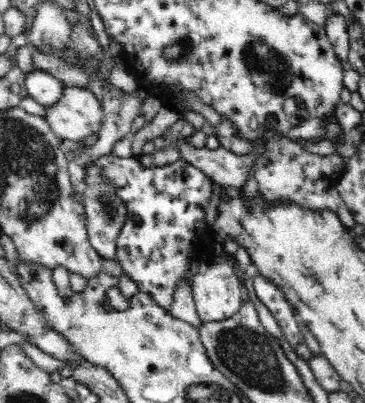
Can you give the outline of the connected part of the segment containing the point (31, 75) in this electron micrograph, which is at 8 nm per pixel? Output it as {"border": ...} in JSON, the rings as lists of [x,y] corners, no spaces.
{"border":[[[39,69],[28,72],[24,84],[28,96],[46,108],[61,103],[66,90],[59,78]]]}

